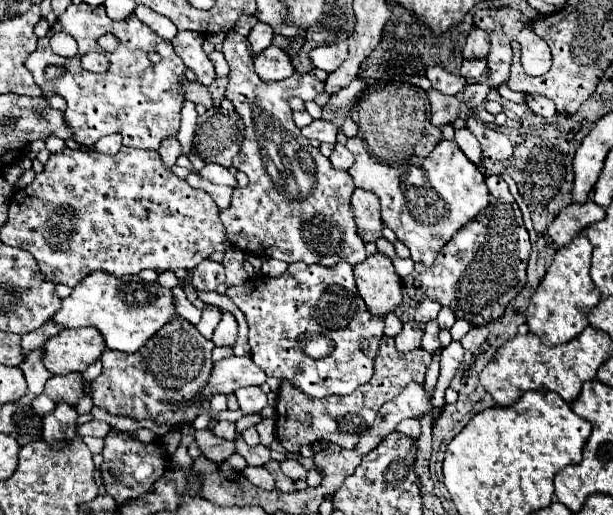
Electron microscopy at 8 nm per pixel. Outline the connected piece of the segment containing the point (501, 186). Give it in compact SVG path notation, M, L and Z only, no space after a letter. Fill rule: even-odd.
M491 175L485 183L489 187L487 209L453 235L431 267L417 263L413 273L403 279L403 287L411 299L423 301L429 297L451 307L457 319L467 319L473 325L483 325L503 315L507 303L525 287L525 269L531 253L529 233L507 183L501 175Z

